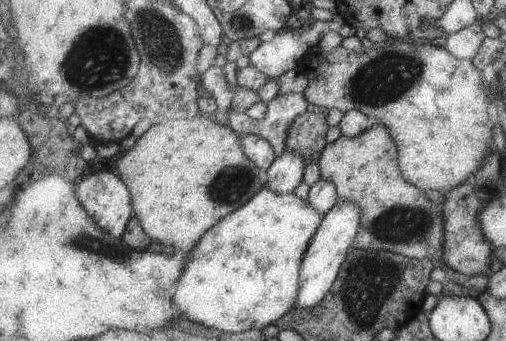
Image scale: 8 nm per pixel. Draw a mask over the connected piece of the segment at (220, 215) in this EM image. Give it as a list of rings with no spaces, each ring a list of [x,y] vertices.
[[[200,113],[193,119],[171,120],[163,122],[162,124],[155,124],[147,133],[138,138],[134,146],[125,151],[124,155],[117,160],[117,169],[119,177],[126,183],[131,192],[131,199],[135,210],[135,217],[139,220],[140,226],[143,231],[152,239],[160,242],[162,246],[169,245],[174,248],[176,253],[188,254],[197,244],[198,241],[204,236],[204,233],[211,229],[218,221],[221,221],[226,215],[230,215],[232,211],[237,211],[242,208],[246,203],[249,203],[263,188],[266,187],[267,173],[259,169],[254,161],[249,159],[243,149],[242,135],[234,132],[228,124],[220,125],[213,120],[210,115]]]

